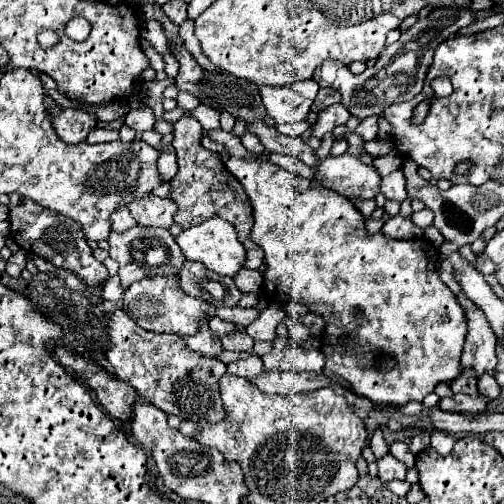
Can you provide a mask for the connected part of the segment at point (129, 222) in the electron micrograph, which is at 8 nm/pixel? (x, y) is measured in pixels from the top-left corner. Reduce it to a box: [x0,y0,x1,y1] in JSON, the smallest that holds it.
[111,208,135,232]

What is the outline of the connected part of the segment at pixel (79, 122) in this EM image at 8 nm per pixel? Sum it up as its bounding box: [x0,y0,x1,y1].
[53,106,97,144]

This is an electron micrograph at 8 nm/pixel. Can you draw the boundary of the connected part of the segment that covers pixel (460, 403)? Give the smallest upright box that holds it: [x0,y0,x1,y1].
[439,394,487,414]

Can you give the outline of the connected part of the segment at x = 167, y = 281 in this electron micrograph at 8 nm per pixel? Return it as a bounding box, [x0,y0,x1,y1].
[123,276,207,336]

